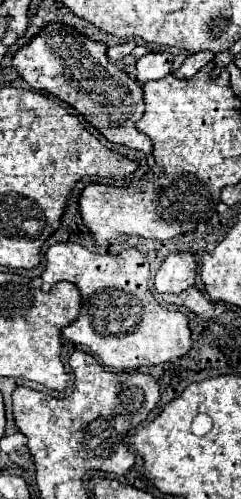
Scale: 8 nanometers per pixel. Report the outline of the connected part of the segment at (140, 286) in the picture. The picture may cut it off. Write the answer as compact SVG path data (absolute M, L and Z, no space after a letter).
M59 242L45 252L47 268L41 274L41 290L51 290L57 282L73 282L81 292L81 314L75 322L63 326L61 334L87 346L105 366L129 370L153 364L165 364L181 358L191 348L187 316L179 310L161 306L149 290L149 262L137 248L119 254L95 254L73 242Z

